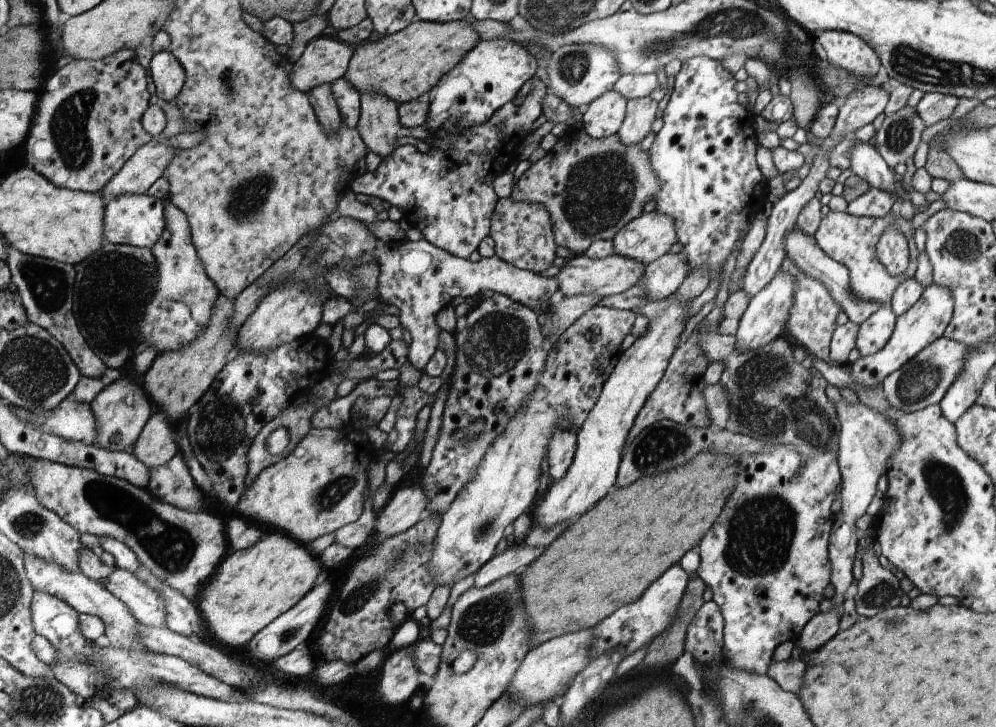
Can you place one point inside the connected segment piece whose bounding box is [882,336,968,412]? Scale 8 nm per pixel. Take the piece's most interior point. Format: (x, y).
(923, 381)

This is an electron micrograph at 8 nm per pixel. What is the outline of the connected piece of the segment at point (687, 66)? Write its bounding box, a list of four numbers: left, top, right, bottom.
[647,56,768,284]

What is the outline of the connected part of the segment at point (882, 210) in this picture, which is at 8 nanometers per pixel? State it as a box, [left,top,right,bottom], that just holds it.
[845,187,894,217]

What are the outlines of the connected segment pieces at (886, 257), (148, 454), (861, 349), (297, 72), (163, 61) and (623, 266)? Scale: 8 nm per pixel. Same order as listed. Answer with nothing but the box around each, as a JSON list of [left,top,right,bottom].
[[876,226,910,276],[131,411,178,470],[856,305,896,357],[292,36,358,93],[149,50,187,103],[556,254,645,298]]

